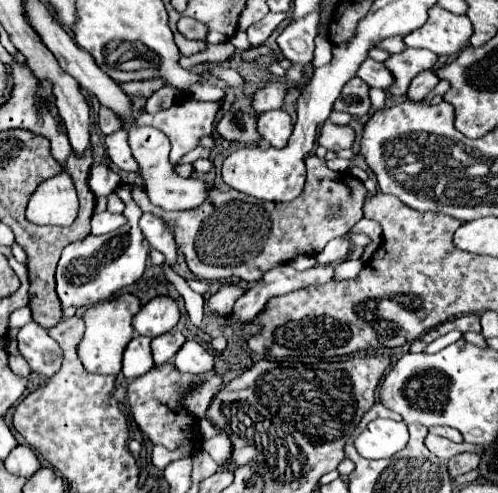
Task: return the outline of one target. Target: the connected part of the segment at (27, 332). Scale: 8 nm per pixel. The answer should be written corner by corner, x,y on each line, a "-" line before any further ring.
35,322
25,324
19,330
17,340
19,340
19,352
29,362
33,372
49,378
61,368
63,352
43,326
39,326

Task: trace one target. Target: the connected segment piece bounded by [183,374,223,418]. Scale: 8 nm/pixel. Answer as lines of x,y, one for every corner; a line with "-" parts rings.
217,374
213,378
209,378
207,382
203,382
199,388
195,388
191,394
187,394
187,398
183,400
185,408
197,416
197,418
205,418
207,406
211,406
211,400
217,396
217,392
223,388
223,376

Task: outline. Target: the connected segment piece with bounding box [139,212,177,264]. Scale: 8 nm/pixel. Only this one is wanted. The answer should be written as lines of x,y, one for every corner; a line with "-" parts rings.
149,212
142,214
141,220
139,220
139,226
141,226
143,236
145,236
147,242
151,244
151,248
163,252
163,254
165,254
165,260
167,260
169,264
175,264
175,260
177,260
177,250
175,250
173,230
167,228
165,222
163,222
159,216
149,214

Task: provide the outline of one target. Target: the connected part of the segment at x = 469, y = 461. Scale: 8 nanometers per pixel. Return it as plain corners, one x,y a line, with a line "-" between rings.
461,452
449,460
447,468
451,476
459,476
459,474
471,472
473,468
477,468
477,464
479,464
479,456
475,452

